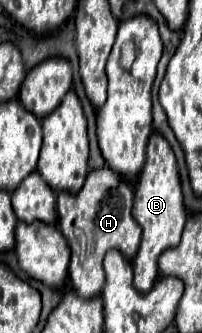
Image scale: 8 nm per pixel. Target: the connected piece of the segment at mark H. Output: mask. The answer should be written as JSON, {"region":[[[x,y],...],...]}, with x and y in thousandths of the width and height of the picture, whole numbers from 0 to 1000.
{"region":[[[515,492],[505,505],[446,511],[416,559],[386,577],[366,577],[366,583],[337,571],[287,577],[277,673],[307,691],[307,703],[327,709],[337,739],[356,751],[337,835],[396,889],[455,895],[505,877],[505,853],[525,847],[505,775],[535,751],[574,745],[624,769],[624,781],[663,775],[663,757],[683,751],[693,685],[683,685],[683,673],[663,673],[663,655],[644,643],[653,601],[663,601],[663,571],[535,492]]]}

